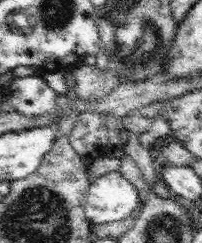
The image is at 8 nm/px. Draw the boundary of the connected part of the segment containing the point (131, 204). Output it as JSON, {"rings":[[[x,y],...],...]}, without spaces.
{"rings":[[[111,171],[91,183],[85,201],[85,216],[95,223],[126,219],[140,205],[138,191],[120,171]]]}

